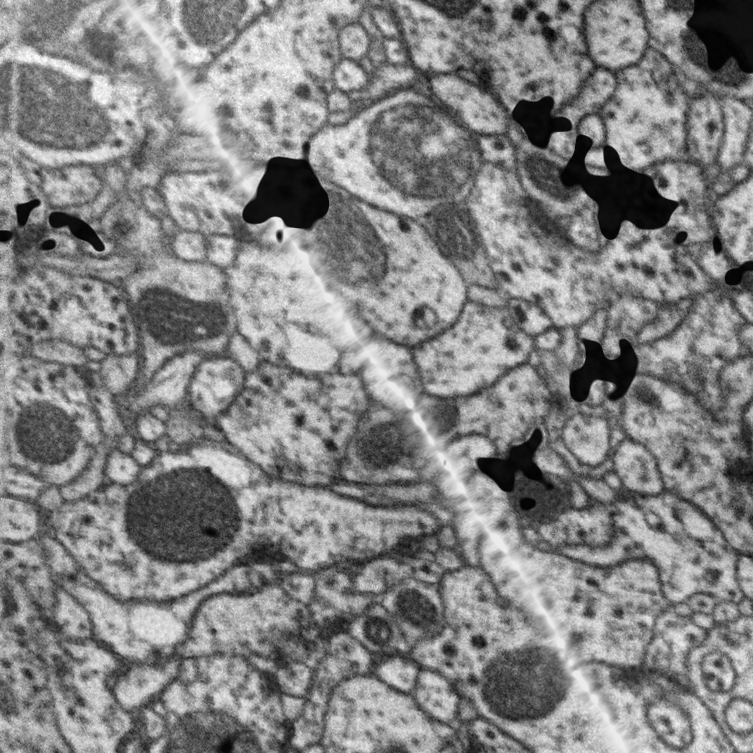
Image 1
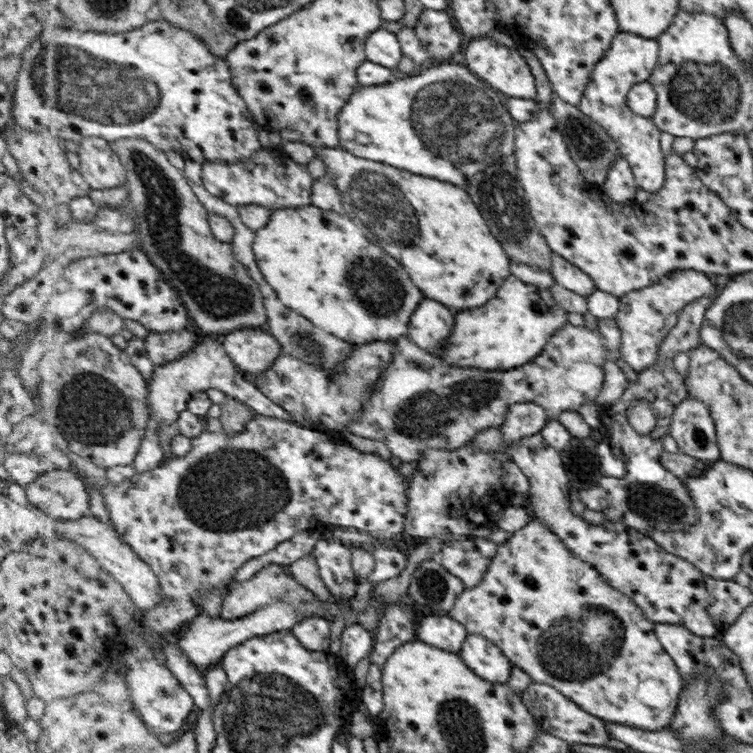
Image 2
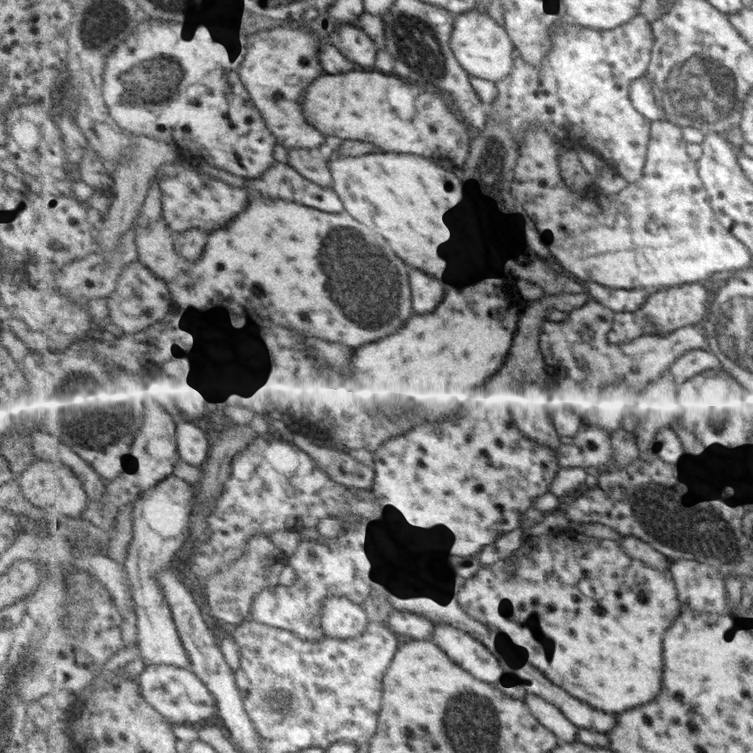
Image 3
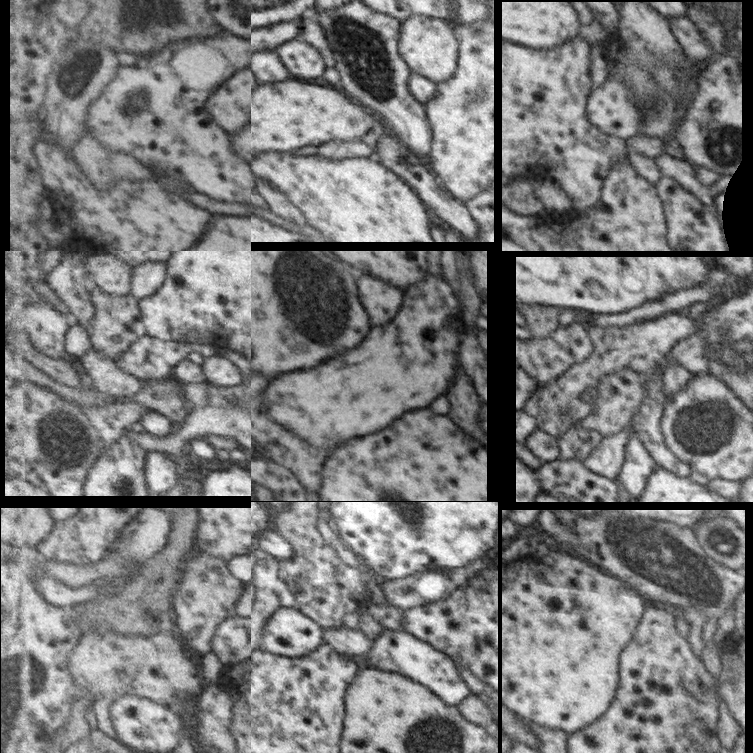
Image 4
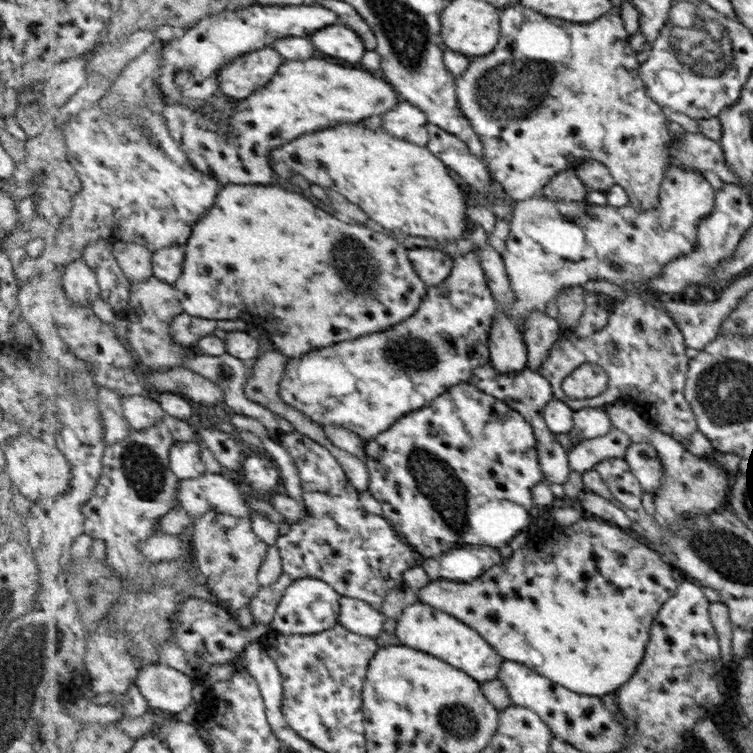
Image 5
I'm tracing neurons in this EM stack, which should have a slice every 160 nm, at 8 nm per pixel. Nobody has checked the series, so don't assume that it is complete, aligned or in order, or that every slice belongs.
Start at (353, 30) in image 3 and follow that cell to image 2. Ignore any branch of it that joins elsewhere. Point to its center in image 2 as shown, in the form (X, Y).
(383, 48)

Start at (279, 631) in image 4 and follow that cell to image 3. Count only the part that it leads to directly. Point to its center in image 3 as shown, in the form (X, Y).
(342, 617)

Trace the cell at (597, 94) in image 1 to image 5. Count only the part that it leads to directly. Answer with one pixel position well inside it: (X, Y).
(552, 93)

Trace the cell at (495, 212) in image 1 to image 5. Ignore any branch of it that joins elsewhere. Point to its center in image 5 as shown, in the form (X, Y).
(553, 245)

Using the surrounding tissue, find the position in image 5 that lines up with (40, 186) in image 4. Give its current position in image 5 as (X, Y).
(69, 154)

